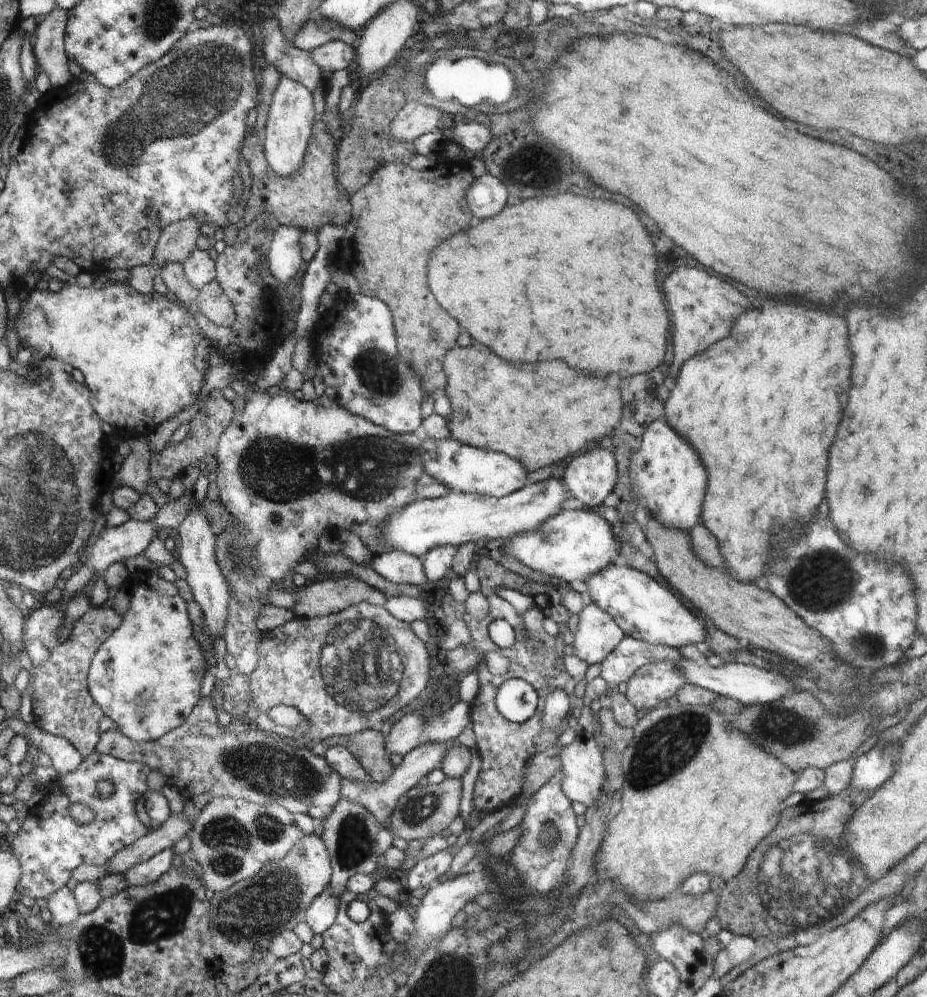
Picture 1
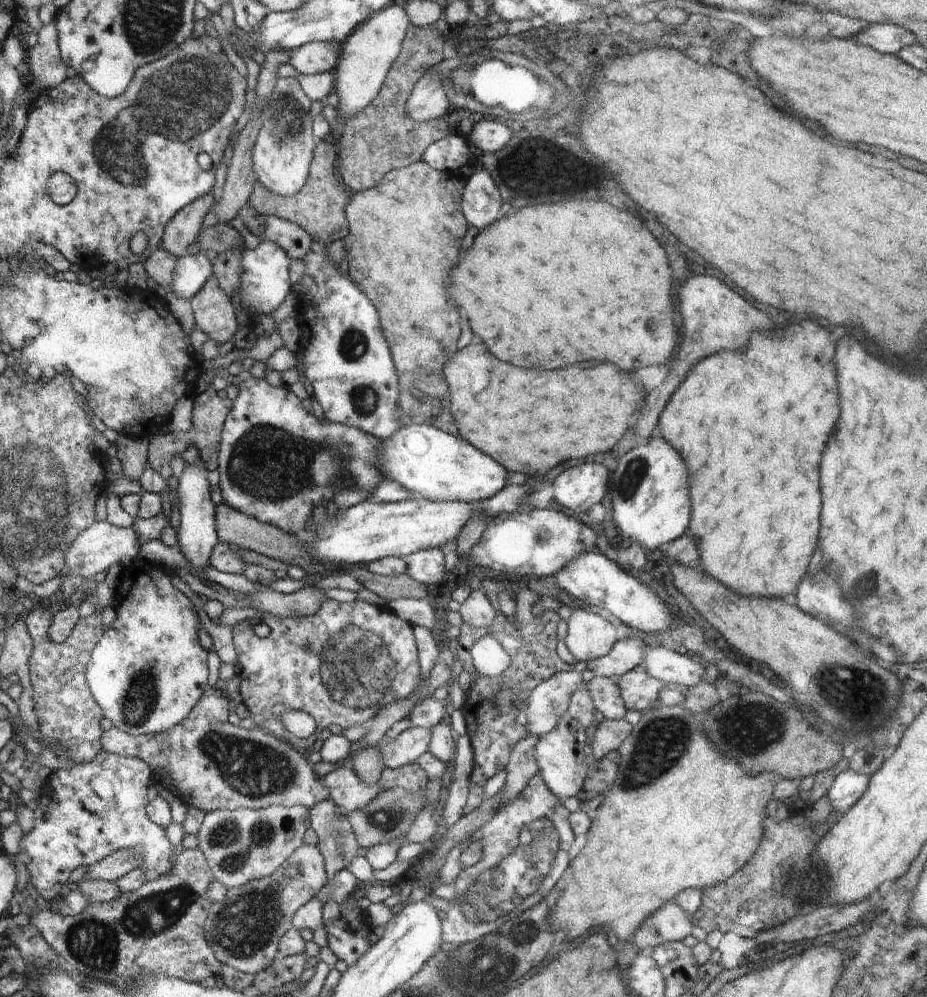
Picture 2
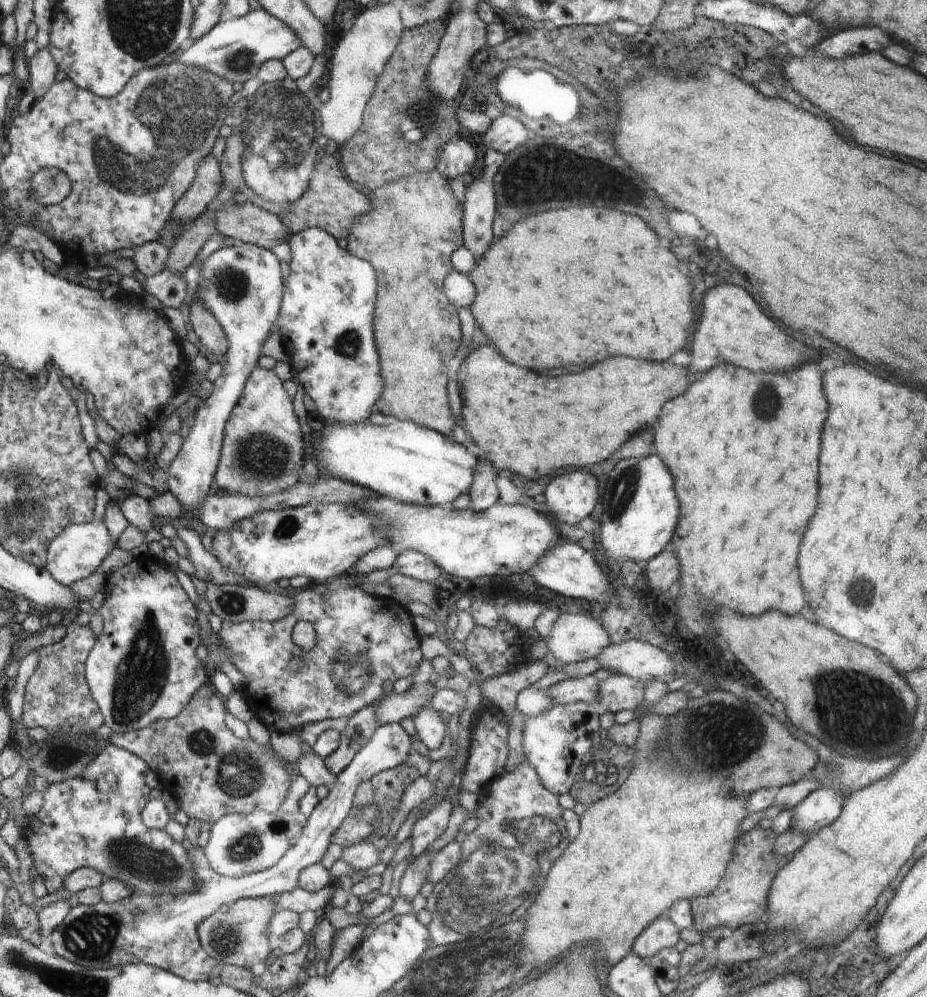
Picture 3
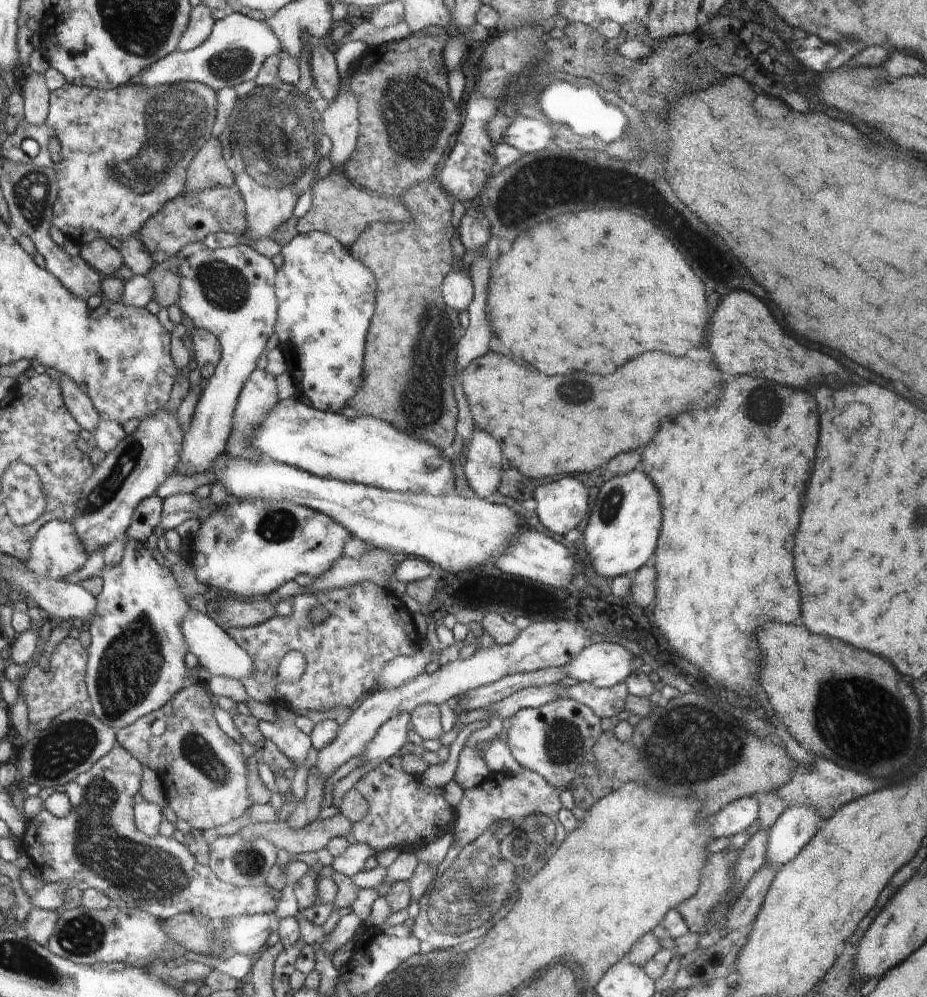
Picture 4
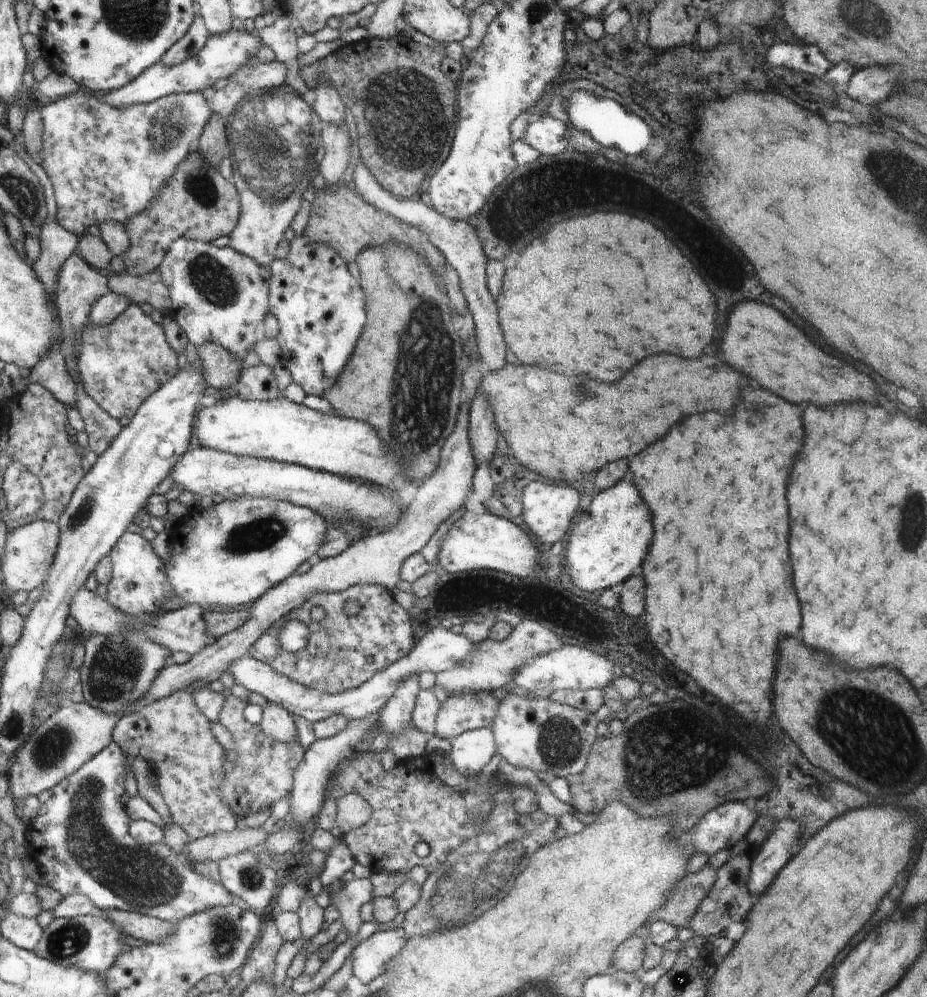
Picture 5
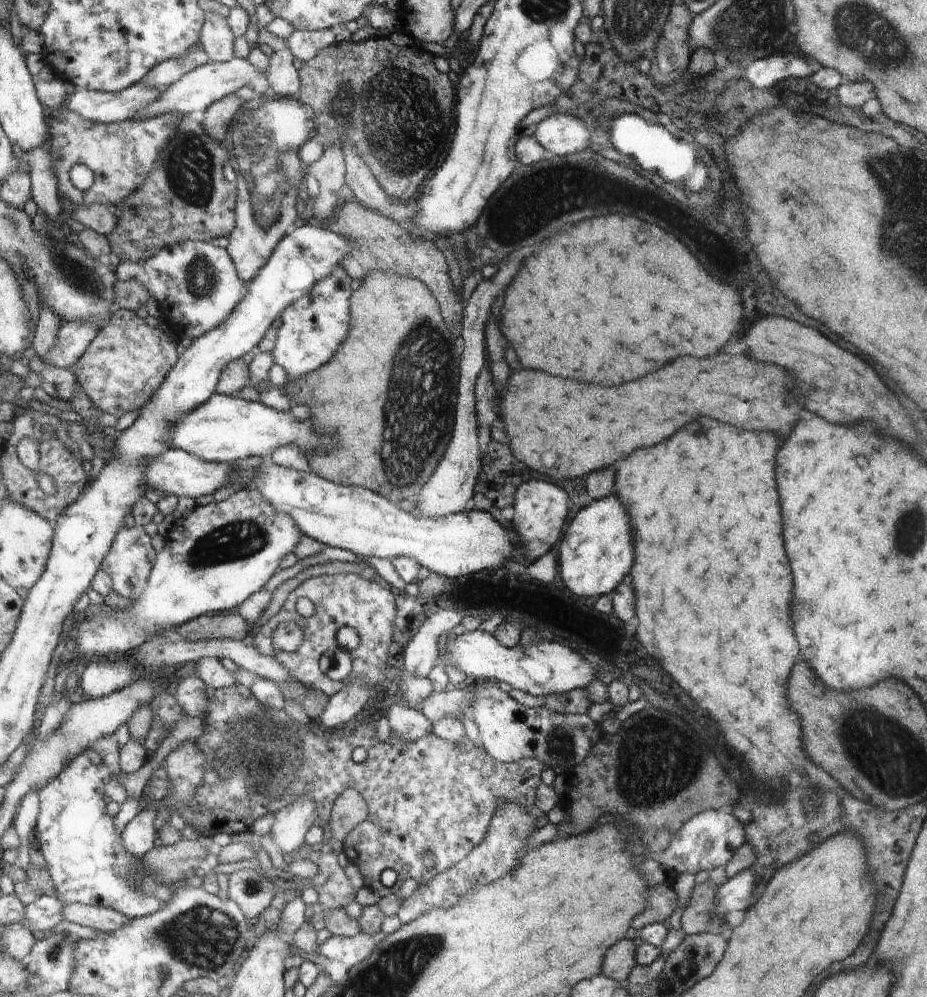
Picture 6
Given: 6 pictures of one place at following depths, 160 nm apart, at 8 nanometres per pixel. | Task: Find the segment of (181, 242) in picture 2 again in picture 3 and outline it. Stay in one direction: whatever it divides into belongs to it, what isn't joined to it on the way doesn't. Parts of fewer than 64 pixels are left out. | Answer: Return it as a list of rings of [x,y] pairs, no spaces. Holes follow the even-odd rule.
[[[213,154],[208,155],[198,167],[196,179],[186,194],[182,195],[172,220],[180,225],[191,223],[198,218],[205,208],[214,200],[223,183],[219,162]]]

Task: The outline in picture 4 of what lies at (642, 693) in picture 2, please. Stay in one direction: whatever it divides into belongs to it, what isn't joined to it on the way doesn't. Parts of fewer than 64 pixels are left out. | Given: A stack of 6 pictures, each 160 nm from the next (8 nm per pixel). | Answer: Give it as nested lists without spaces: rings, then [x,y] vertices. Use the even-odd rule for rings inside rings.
[[[624,681],[611,687],[581,682],[566,688],[565,698],[578,701],[593,709],[598,717],[612,718],[625,708],[625,700],[630,695]]]

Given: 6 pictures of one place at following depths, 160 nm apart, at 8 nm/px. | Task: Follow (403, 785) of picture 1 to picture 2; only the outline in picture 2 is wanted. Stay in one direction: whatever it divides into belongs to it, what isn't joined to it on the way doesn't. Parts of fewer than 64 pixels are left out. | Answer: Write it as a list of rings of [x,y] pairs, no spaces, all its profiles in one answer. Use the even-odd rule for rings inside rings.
[[[339,766],[325,775],[323,780],[329,788],[331,799],[348,814],[365,807],[384,791],[378,784],[370,786],[360,780],[351,766]]]

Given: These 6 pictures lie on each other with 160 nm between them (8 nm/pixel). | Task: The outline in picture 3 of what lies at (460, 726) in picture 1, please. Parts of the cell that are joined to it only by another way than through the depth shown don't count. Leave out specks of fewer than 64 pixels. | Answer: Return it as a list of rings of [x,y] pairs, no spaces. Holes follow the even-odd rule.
[[[386,722],[380,725],[372,738],[354,755],[352,762],[346,768],[337,774],[336,784],[329,790],[328,796],[320,801],[308,816],[308,822],[305,824],[304,830],[298,834],[296,840],[285,855],[282,856],[280,862],[274,867],[270,867],[265,871],[258,871],[252,875],[242,875],[240,878],[225,877],[214,872],[209,865],[205,852],[201,847],[192,847],[188,853],[194,870],[196,870],[196,887],[189,893],[161,895],[134,895],[124,897],[115,903],[107,903],[104,901],[97,902],[95,905],[78,905],[72,907],[66,918],[51,932],[52,946],[54,946],[55,954],[69,960],[71,963],[89,968],[89,969],[107,969],[123,964],[152,965],[174,973],[176,976],[182,977],[189,981],[208,981],[210,980],[210,972],[220,961],[208,956],[202,948],[197,935],[197,928],[200,922],[213,912],[219,910],[218,906],[236,902],[238,899],[256,898],[279,895],[283,892],[290,892],[298,886],[298,876],[300,872],[311,864],[320,862],[324,858],[324,854],[328,851],[328,846],[333,842],[333,834],[341,827],[344,819],[349,815],[350,810],[354,806],[355,792],[357,785],[362,781],[370,780],[375,774],[382,772],[384,769],[393,769],[398,765],[407,762],[407,756],[411,751],[410,736],[400,723]]]

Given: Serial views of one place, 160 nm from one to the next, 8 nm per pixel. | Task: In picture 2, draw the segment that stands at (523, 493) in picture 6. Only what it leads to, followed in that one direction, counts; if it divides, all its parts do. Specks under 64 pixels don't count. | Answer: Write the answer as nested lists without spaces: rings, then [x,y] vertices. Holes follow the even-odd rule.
[[[578,464],[564,470],[552,484],[554,499],[574,512],[586,512],[606,496],[608,467],[604,464]]]

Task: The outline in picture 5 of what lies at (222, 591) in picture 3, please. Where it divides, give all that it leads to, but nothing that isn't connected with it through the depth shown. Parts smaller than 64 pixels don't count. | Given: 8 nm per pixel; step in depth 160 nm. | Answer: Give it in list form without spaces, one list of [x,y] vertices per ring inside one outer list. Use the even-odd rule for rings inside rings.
[[[206,610],[202,614],[204,631],[216,641],[242,626],[250,618],[248,610]]]

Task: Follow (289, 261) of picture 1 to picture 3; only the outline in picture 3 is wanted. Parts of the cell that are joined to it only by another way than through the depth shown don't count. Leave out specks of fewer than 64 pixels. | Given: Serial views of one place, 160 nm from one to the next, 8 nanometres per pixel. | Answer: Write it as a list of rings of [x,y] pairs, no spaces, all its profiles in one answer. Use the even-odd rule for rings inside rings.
[[[238,243],[214,251],[203,263],[196,295],[225,329],[230,348],[226,354],[228,361],[226,365],[222,365],[222,375],[213,382],[212,394],[196,411],[195,418],[191,421],[190,433],[166,472],[168,491],[181,502],[183,518],[188,522],[199,520],[199,508],[205,503],[210,484],[214,482],[216,464],[220,462],[225,427],[234,407],[241,400],[242,391],[253,368],[256,367],[260,344],[266,340],[272,324],[278,318],[282,292],[285,292],[280,262],[270,249],[250,243]]]

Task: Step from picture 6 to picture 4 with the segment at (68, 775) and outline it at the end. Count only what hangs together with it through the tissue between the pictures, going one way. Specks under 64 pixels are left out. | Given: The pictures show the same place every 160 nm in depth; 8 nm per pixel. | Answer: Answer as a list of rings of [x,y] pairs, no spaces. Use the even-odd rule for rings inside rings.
[[[117,742],[114,745],[114,748],[105,754],[100,760],[97,760],[91,767],[90,770],[79,774],[74,780],[67,782],[61,788],[40,788],[38,796],[44,801],[48,796],[50,796],[55,791],[64,792],[70,798],[72,804],[72,811],[68,816],[59,818],[47,809],[43,809],[39,812],[36,817],[27,819],[26,830],[23,834],[23,837],[20,839],[21,848],[24,853],[26,853],[29,858],[32,860],[32,863],[40,870],[42,873],[41,882],[42,883],[66,883],[72,888],[79,888],[80,890],[85,891],[86,889],[94,889],[106,894],[111,898],[111,901],[114,901],[116,907],[121,909],[144,909],[146,912],[149,912],[152,916],[155,916],[159,919],[169,919],[174,915],[180,913],[190,913],[196,915],[198,920],[202,923],[212,921],[215,923],[222,922],[223,920],[228,920],[233,917],[239,917],[242,915],[261,915],[264,913],[274,913],[278,904],[278,901],[281,900],[281,892],[278,889],[273,889],[268,886],[266,887],[237,887],[231,884],[222,881],[214,872],[209,865],[200,864],[194,857],[193,854],[189,851],[187,844],[183,845],[182,843],[176,841],[174,837],[165,837],[164,835],[152,835],[148,836],[146,833],[138,830],[136,826],[136,820],[132,816],[132,806],[134,806],[134,796],[136,792],[140,790],[140,780],[142,780],[142,766],[140,766],[141,761],[137,757],[133,757],[125,748],[122,748],[122,745],[119,745]]]

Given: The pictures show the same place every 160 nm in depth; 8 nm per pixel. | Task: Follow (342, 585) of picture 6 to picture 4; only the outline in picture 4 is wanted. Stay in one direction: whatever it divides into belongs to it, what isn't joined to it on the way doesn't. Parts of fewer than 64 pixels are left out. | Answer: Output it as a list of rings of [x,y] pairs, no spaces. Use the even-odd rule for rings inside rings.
[[[373,582],[356,583],[349,587],[333,588],[325,591],[302,593],[289,600],[292,612],[287,617],[276,615],[261,625],[253,627],[230,627],[226,632],[234,642],[253,659],[253,677],[256,680],[277,680],[277,670],[283,656],[290,650],[300,651],[307,660],[307,668],[302,678],[293,685],[279,683],[280,691],[275,698],[286,706],[300,710],[328,710],[333,706],[352,707],[366,691],[372,691],[386,663],[398,657],[416,654],[420,648],[418,630],[404,602],[392,592]],[[314,605],[323,606],[327,615],[322,623],[313,623],[309,612]]]

